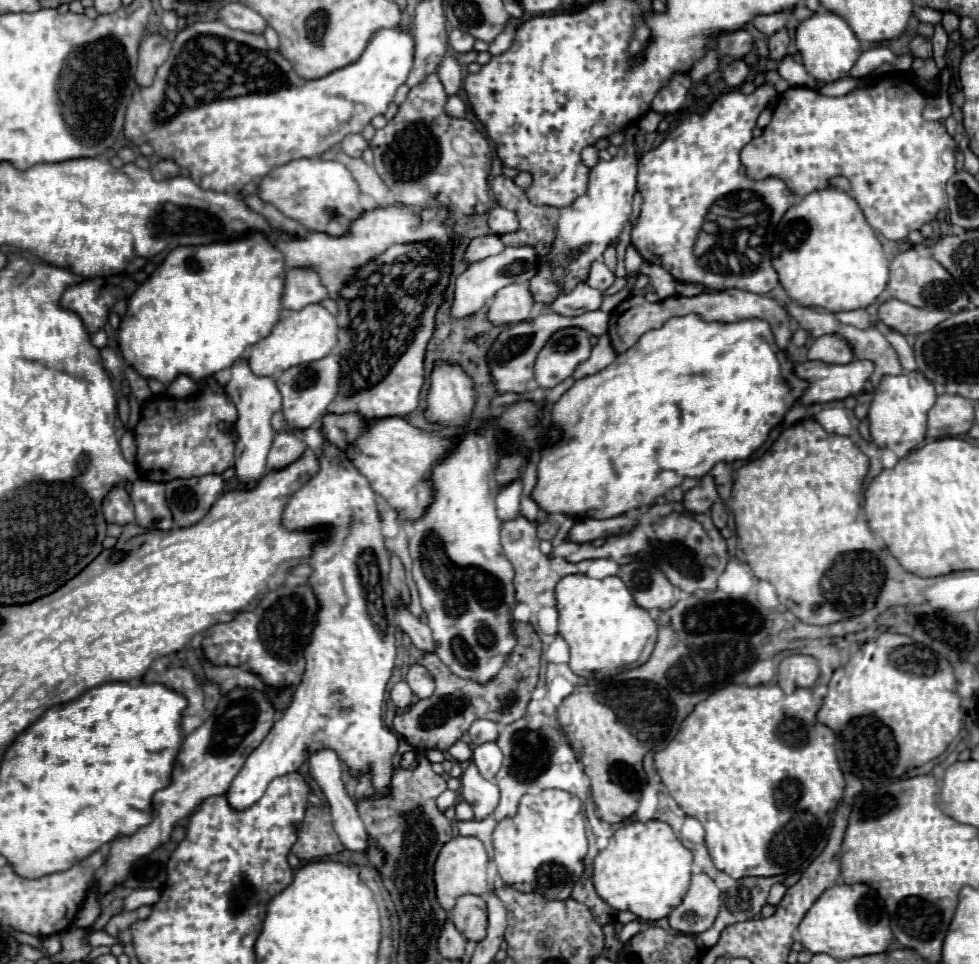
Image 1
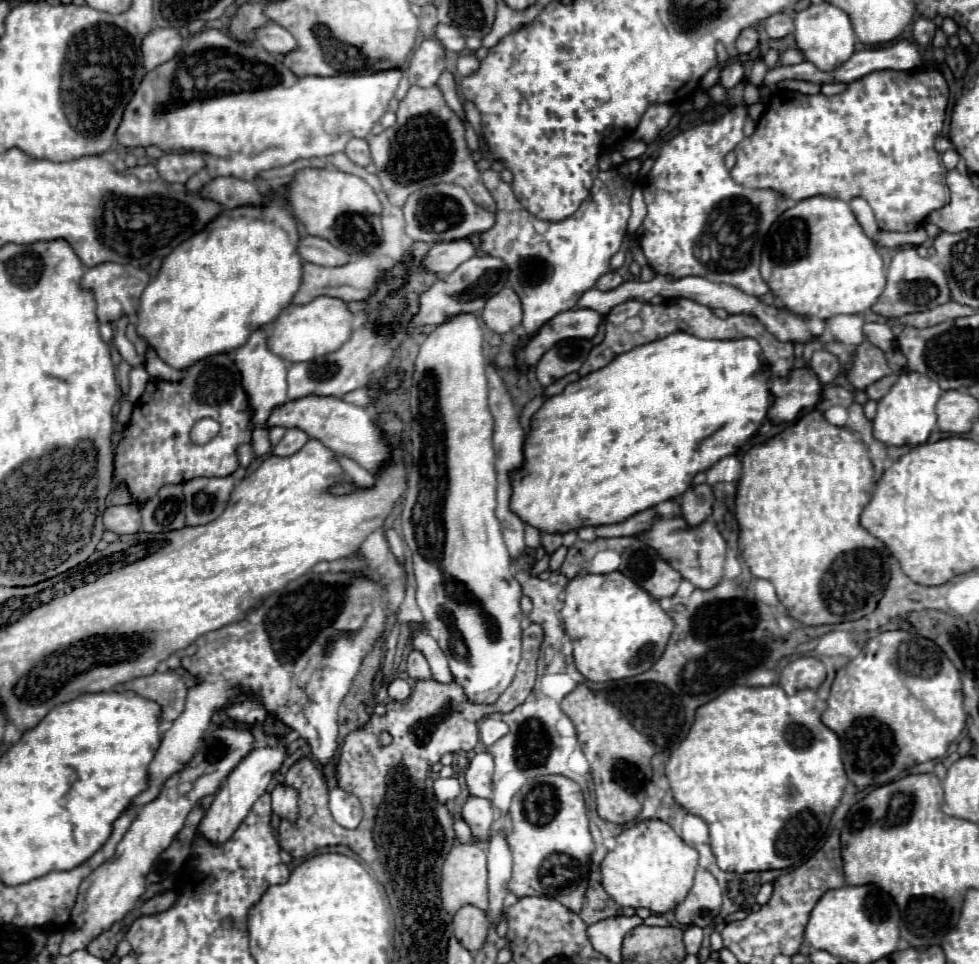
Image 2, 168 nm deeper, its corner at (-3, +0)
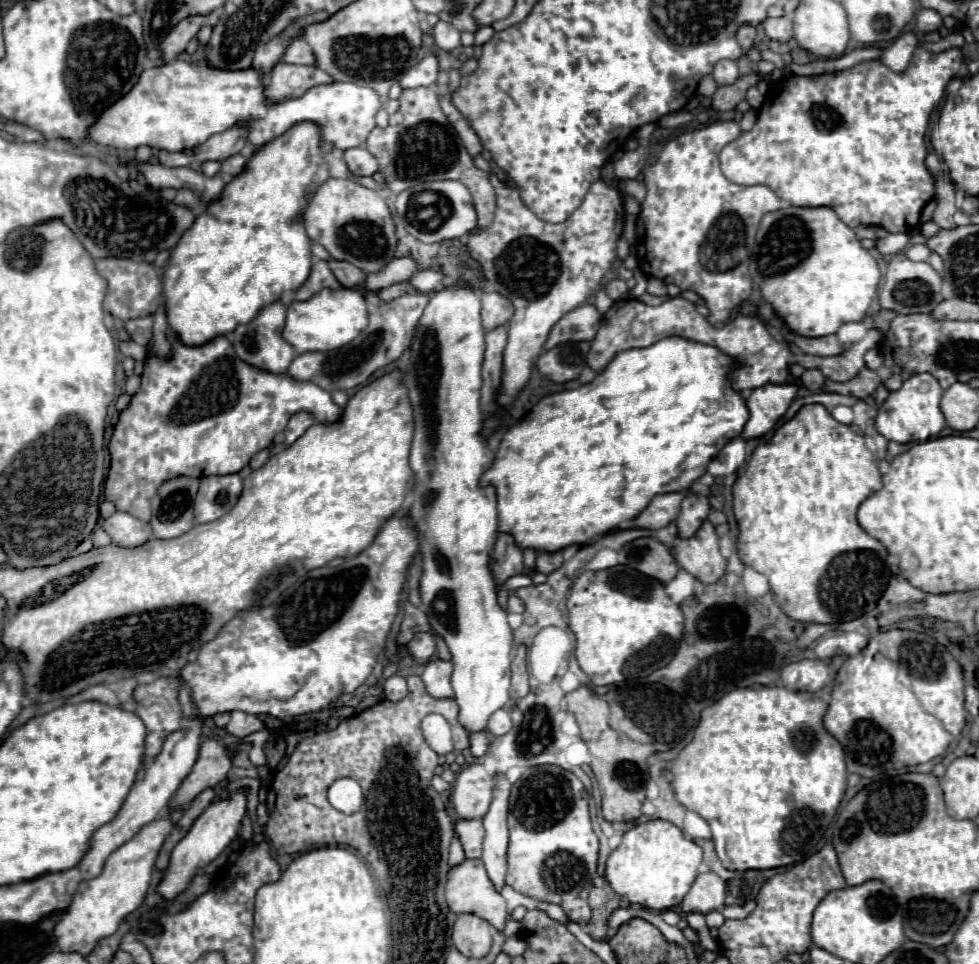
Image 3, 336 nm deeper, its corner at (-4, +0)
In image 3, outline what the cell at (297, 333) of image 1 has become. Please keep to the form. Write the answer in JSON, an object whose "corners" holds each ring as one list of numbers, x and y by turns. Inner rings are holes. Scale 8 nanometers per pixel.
{"corners":[[323,288,305,302,291,302,287,310,287,322,283,328,283,338,295,348,297,354,303,352,329,352,349,344,363,328,367,328,369,310,365,298,349,288]]}

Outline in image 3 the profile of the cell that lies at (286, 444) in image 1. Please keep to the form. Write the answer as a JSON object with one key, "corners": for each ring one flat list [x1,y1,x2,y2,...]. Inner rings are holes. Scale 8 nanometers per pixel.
{"corners":[[295,412,295,416,291,416,287,428,285,428,285,444,291,446,315,420,311,420,311,416,307,416,307,412]]}

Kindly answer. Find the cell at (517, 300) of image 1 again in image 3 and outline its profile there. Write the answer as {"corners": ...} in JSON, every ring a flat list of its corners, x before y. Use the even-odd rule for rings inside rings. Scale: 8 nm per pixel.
{"corners":[[483,292,481,294,481,320,485,330,493,330,505,324,513,316,513,304,503,298,499,292]]}

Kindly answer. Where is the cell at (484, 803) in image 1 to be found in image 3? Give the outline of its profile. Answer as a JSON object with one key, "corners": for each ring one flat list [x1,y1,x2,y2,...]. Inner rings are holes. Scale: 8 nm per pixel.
{"corners":[[459,820,455,824,455,834,459,836,467,858,481,856,481,846,483,846,483,838,485,838,481,820]]}

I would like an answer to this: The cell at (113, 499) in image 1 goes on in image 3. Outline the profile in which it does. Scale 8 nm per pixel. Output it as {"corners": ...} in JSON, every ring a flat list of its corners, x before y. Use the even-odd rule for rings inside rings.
{"corners":[[115,512,113,516,109,516,103,522,103,530,111,536,111,542,119,544,121,548,137,548,153,536,151,524,137,520,125,512]]}

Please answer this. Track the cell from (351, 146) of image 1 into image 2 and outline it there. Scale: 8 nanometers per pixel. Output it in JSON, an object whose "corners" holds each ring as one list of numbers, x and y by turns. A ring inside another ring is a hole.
{"corners":[[350,140,350,144,346,146,346,156,358,164,358,166,368,166,370,164,370,146,368,142,362,140]]}

